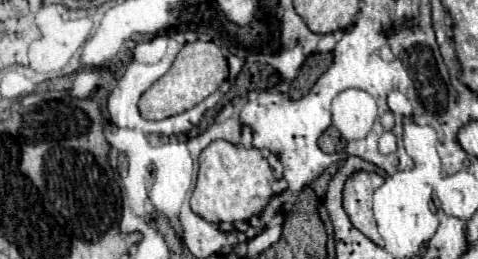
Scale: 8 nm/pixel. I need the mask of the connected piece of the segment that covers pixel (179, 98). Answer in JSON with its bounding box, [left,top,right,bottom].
[139,41,229,119]

